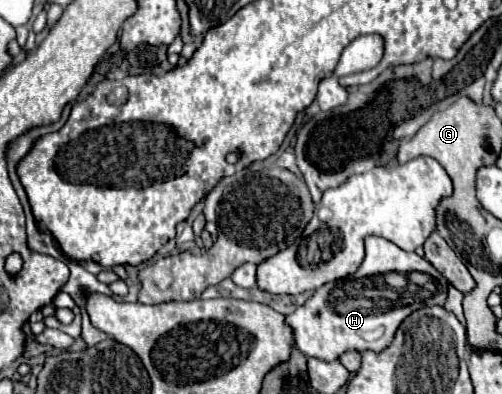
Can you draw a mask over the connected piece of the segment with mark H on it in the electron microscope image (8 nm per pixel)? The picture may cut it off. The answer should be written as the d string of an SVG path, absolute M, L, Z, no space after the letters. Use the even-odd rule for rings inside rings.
M368 236L364 244L366 258L358 272L348 278L324 284L296 312L286 316L286 324L294 330L296 348L304 356L320 358L322 362L334 362L348 350L380 352L392 342L394 332L408 314L422 306L444 304L448 282L430 262L420 258L416 252L404 252L386 238ZM392 272L402 274L406 284L400 288L386 284L384 276ZM412 274L424 274L428 280L424 284L416 284L410 280Z

